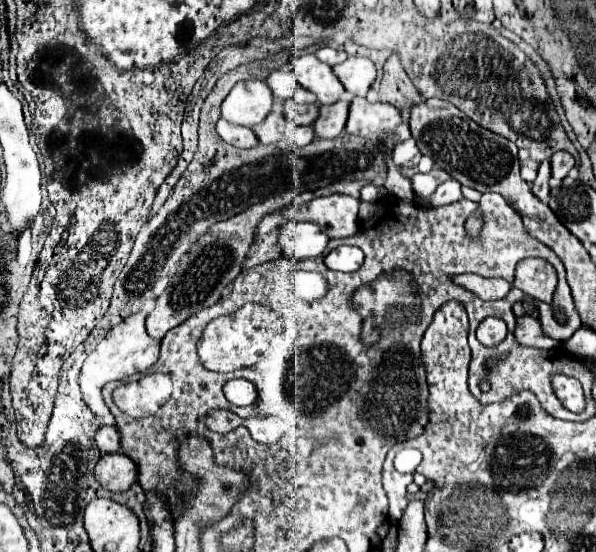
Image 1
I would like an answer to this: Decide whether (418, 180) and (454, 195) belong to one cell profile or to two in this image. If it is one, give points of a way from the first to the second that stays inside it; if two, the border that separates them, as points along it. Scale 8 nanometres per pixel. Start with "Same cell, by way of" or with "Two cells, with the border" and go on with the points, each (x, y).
Two cells, with the border (435, 209), (435, 207), (430, 203), (430, 199), (432, 196), (434, 196), (437, 187), (439, 187), (441, 183), (448, 181), (450, 178)

